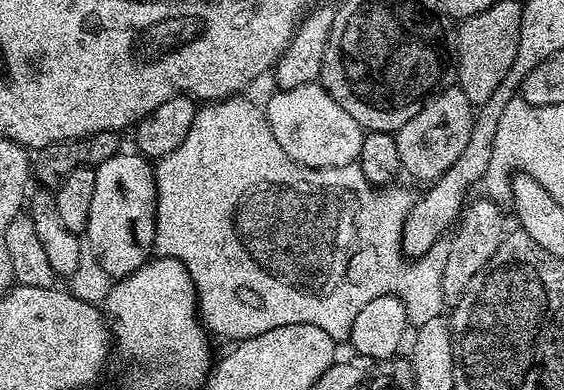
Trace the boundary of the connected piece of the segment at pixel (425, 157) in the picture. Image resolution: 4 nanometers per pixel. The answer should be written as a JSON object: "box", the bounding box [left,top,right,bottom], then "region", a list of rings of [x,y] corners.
{"box":[396,88,475,184],"region":[[[457,88],[439,90],[434,97],[422,103],[420,112],[416,112],[416,116],[412,116],[412,120],[408,120],[408,124],[396,132],[401,169],[424,184],[430,184],[448,172],[448,168],[456,163],[467,147],[475,111],[468,96],[464,96],[464,92]]]}

